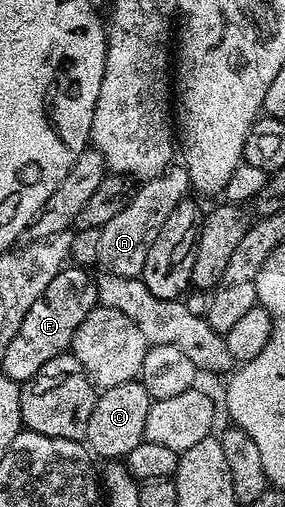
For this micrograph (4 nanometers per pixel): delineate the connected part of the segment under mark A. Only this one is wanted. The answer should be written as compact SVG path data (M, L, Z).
M171 166L159 176L141 181L137 187L127 199L124 210L120 210L112 222L100 228L98 264L114 276L141 277L144 258L148 258L148 246L152 246L156 234L160 234L160 226L164 226L168 214L172 214L172 210L176 210L178 203L187 199L191 191L190 175L186 173L185 167Z

